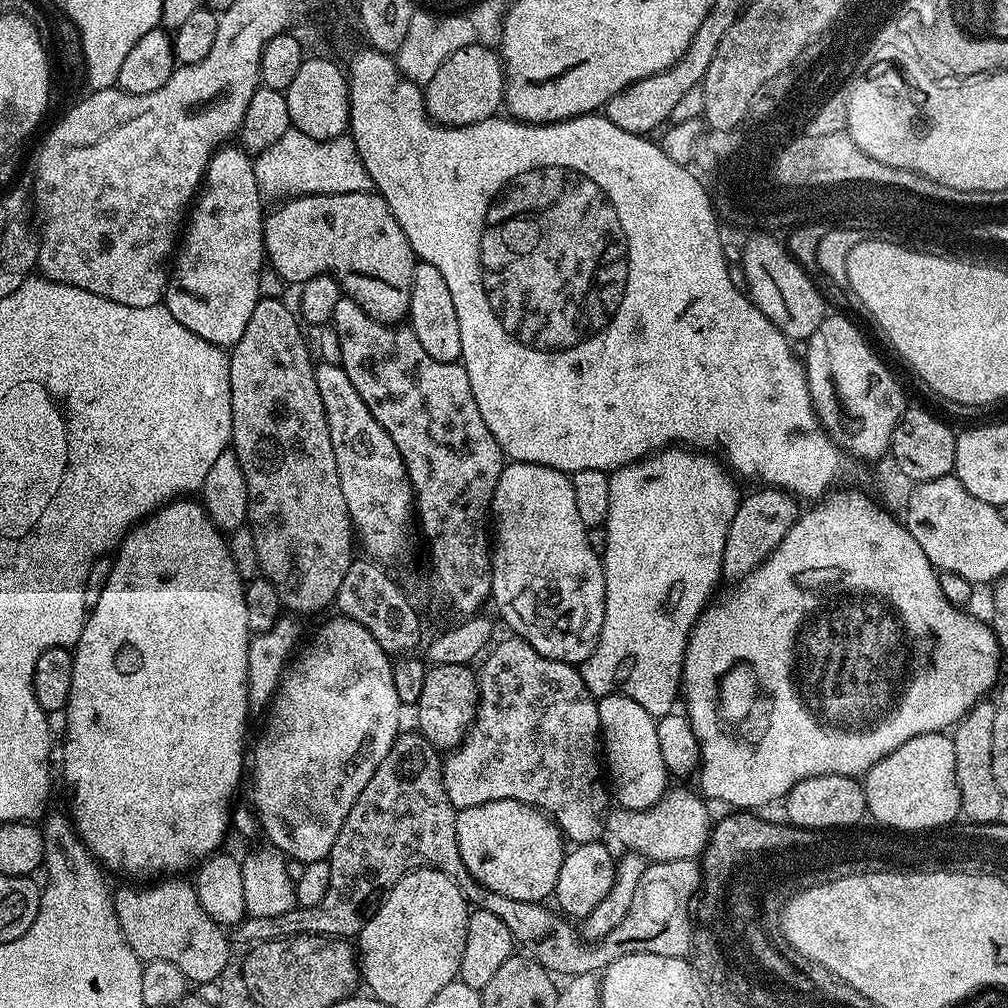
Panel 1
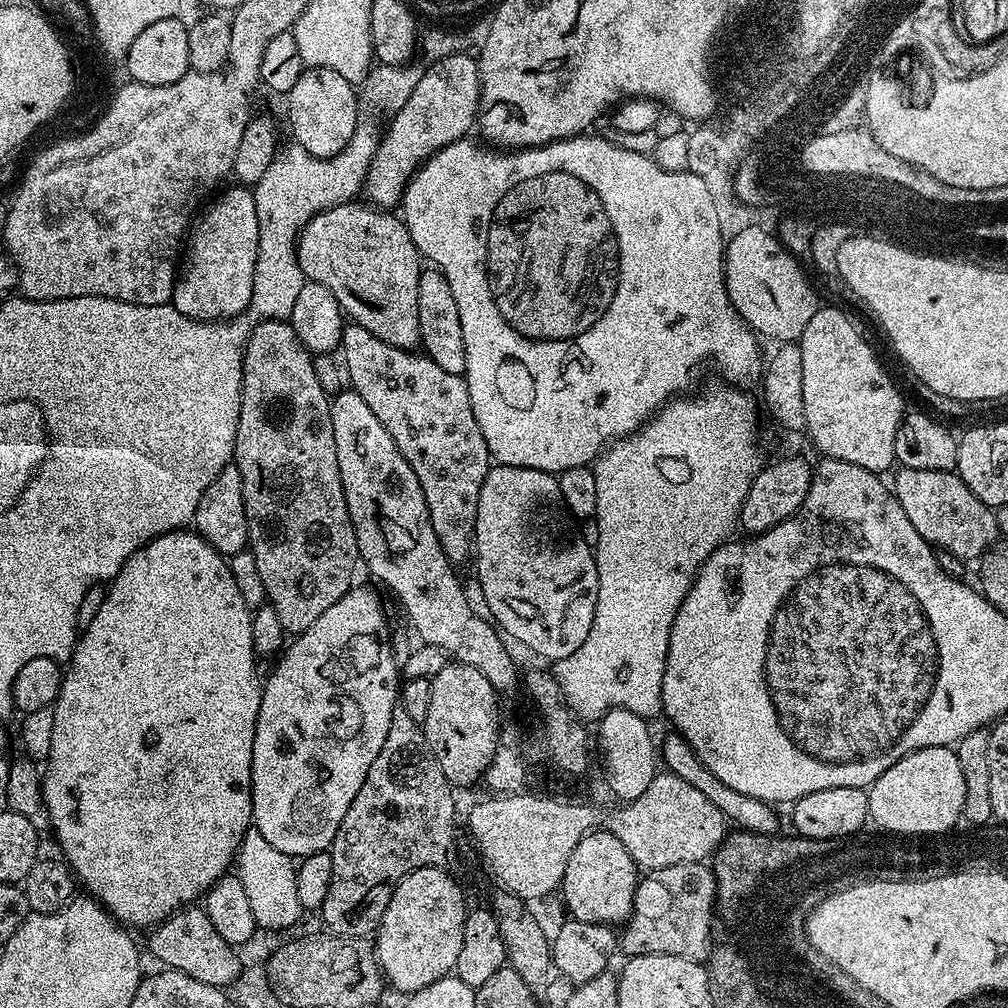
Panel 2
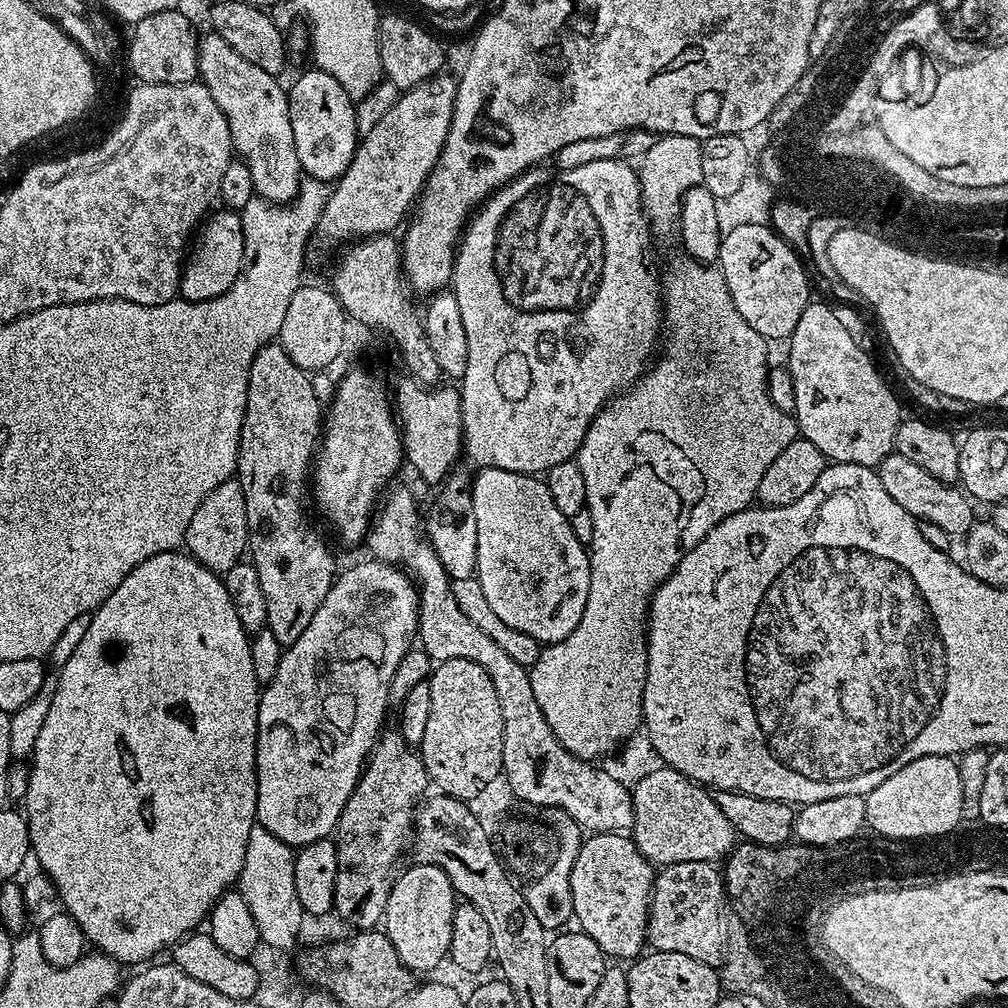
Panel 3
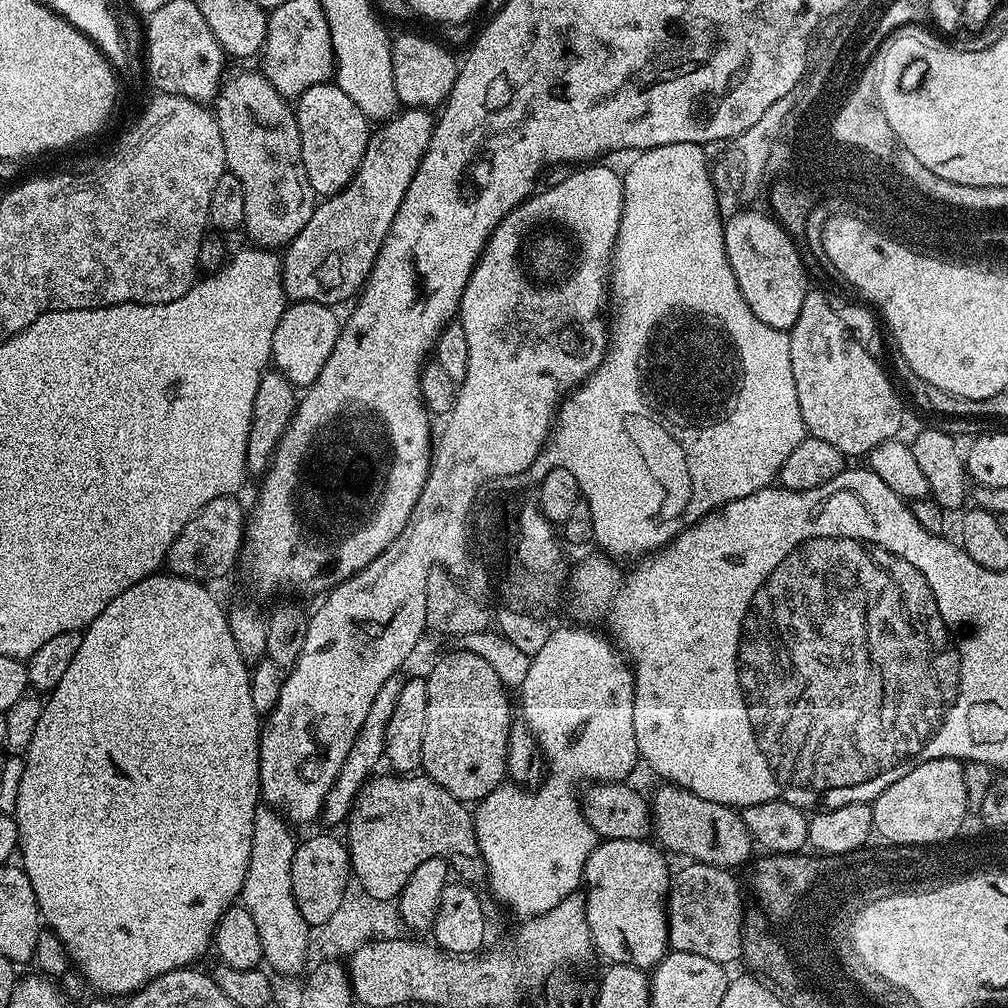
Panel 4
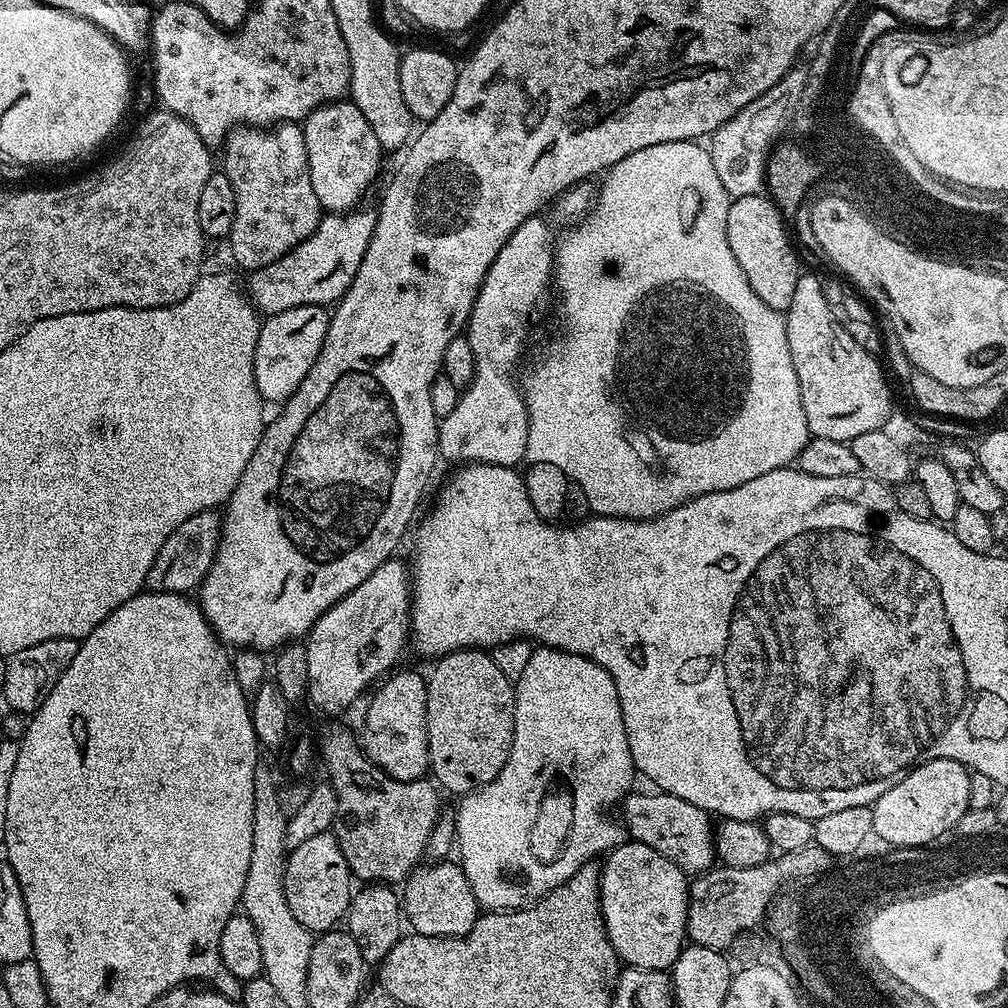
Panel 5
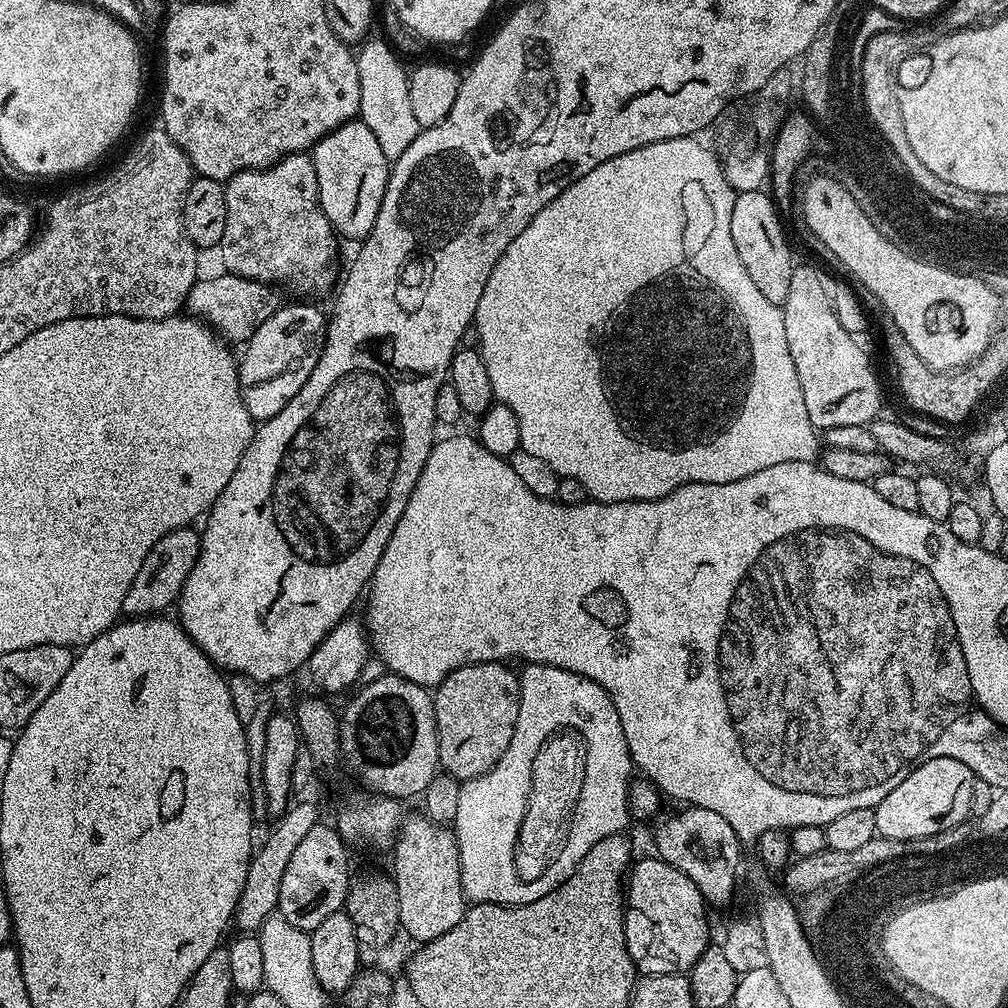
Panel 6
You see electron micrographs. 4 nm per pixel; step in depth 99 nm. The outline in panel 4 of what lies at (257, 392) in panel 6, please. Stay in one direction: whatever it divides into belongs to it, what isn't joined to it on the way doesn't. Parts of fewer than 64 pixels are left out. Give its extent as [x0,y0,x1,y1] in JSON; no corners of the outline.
[271,300,342,389]

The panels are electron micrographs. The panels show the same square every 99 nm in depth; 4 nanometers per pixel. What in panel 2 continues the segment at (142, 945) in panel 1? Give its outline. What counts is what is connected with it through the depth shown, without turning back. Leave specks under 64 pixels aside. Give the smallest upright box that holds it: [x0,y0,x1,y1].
[147,906,241,989]

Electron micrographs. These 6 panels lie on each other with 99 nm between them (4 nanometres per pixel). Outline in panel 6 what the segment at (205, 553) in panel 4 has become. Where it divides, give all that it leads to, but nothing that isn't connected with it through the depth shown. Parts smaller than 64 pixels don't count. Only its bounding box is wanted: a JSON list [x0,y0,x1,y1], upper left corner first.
[122,527,200,617]

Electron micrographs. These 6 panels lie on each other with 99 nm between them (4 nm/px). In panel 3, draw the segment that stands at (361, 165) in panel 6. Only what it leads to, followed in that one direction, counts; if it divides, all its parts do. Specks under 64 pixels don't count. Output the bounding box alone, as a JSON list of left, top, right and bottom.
[287,70,358,182]

